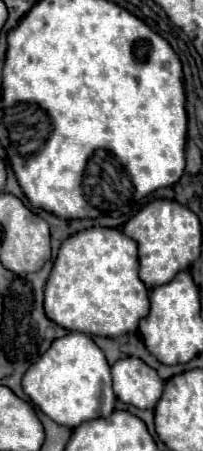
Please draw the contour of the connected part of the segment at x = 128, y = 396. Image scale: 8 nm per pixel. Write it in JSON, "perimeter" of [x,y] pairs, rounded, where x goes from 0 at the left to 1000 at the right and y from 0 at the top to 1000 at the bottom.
{"perimeter":[[[616,792],[547,814],[547,827],[557,867],[606,894],[685,907],[764,907],[813,858],[813,845],[764,818],[724,814],[675,792]]]}

